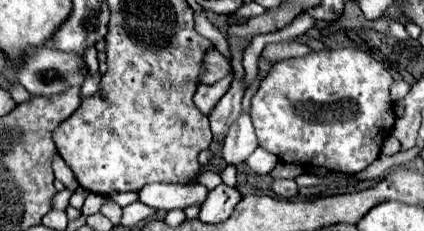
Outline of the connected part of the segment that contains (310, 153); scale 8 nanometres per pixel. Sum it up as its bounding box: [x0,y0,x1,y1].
[252,49,394,175]

